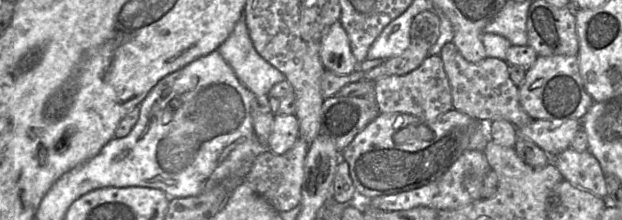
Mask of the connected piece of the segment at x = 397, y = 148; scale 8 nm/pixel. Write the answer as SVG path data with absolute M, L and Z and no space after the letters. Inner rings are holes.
M456 109L449 110L433 121L423 120L405 113L380 113L355 136L353 141L342 152L342 159L349 165L350 176L356 189L357 196L359 197L360 204L366 204L368 200L377 196L412 190L427 185L441 177L468 149L470 136L476 121L479 120L475 120ZM409 125L427 126L433 132L432 138L429 140L416 140L412 143L397 143L394 140L396 132Z

